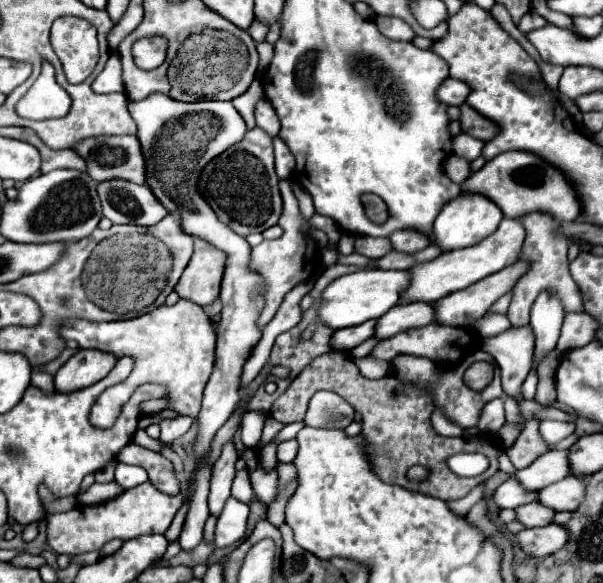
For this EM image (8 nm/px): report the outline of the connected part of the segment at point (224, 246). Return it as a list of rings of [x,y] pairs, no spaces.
[[[152,94],[140,102],[128,102],[128,110],[134,122],[138,124],[136,136],[142,144],[142,152],[146,158],[146,176],[148,176],[146,184],[152,188],[152,192],[164,204],[164,208],[180,218],[186,234],[196,234],[228,254],[222,292],[220,292],[222,316],[218,324],[220,330],[216,342],[216,364],[206,384],[202,408],[196,418],[198,422],[198,434],[194,442],[196,472],[194,472],[192,494],[188,502],[190,508],[186,514],[186,522],[182,526],[182,534],[178,538],[180,546],[184,550],[190,550],[200,544],[204,522],[208,518],[208,482],[212,478],[212,464],[208,462],[210,444],[216,432],[224,426],[224,422],[240,402],[242,366],[262,336],[260,328],[256,326],[256,320],[260,310],[264,308],[264,298],[262,298],[264,280],[248,270],[250,244],[246,242],[246,238],[238,236],[234,230],[230,230],[226,224],[222,224],[216,218],[212,208],[200,198],[194,182],[198,180],[198,174],[206,162],[210,162],[214,156],[222,154],[226,148],[230,148],[232,144],[244,138],[246,124],[238,114],[238,110],[232,106],[232,102],[188,104],[188,102],[176,102],[164,94]]]

